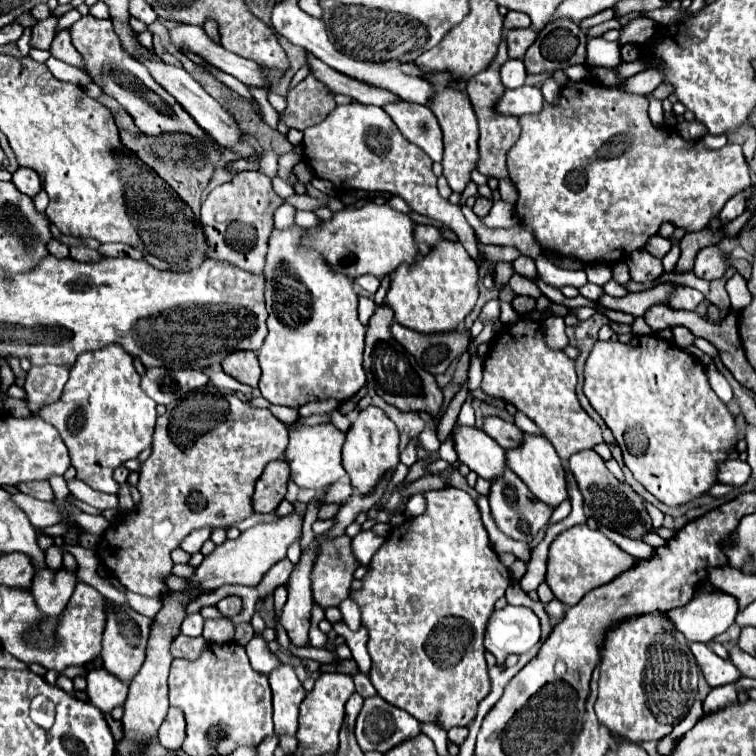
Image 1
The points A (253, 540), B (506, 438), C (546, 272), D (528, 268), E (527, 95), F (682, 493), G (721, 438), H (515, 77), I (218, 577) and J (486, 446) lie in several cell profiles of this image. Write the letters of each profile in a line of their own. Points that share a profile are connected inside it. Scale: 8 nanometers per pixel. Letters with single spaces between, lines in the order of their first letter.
A I
B
C
D
E
F G
H
J

